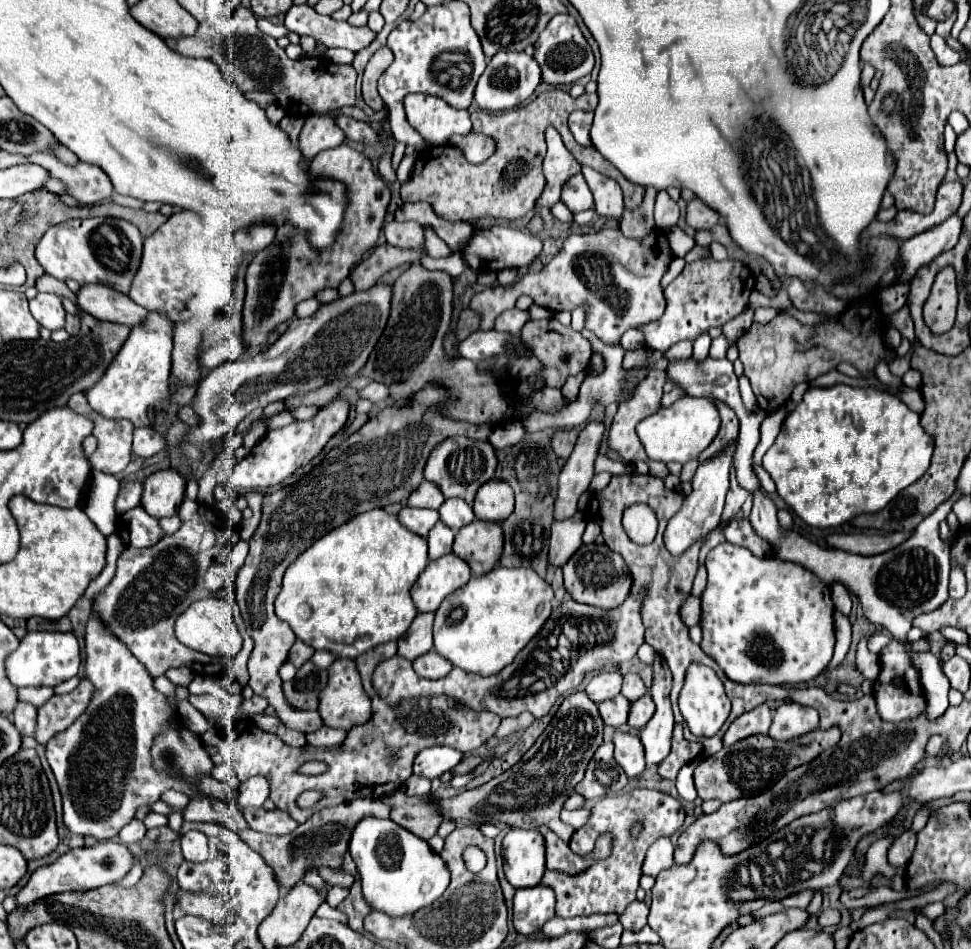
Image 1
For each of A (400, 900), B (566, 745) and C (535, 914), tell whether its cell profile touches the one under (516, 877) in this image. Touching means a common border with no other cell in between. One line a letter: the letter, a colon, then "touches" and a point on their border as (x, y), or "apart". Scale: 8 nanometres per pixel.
A: apart
B: touches (524, 829)
C: touches (528, 886)

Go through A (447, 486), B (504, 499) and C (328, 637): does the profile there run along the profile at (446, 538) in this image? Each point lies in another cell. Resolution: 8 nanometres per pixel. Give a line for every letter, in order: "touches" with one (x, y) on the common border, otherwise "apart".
A: apart
B: apart
C: touches (427, 549)

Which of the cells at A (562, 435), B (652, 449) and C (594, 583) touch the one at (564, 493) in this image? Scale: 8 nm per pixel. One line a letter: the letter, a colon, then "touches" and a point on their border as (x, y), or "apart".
A: touches (575, 444)
B: apart
C: apart

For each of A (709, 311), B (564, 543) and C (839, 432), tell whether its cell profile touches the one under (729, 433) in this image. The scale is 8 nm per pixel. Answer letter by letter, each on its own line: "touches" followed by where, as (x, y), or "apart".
A: apart
B: apart
C: apart

